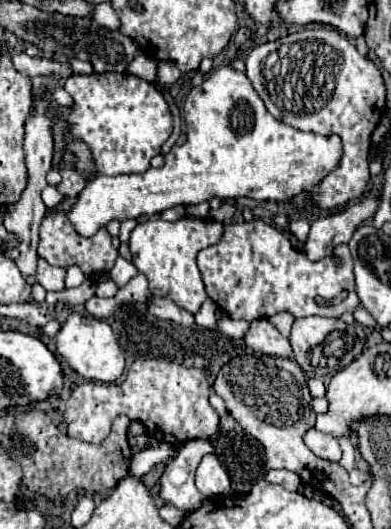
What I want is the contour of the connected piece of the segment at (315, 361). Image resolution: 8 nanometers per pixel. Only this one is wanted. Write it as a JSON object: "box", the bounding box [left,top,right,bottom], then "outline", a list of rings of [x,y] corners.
{"box":[289,316,367,378],"outline":[[[307,316],[295,320],[289,340],[293,346],[293,356],[297,364],[305,370],[305,374],[315,378],[325,378],[325,376],[335,376],[365,350],[367,330],[361,324],[345,324],[339,318]]]}

